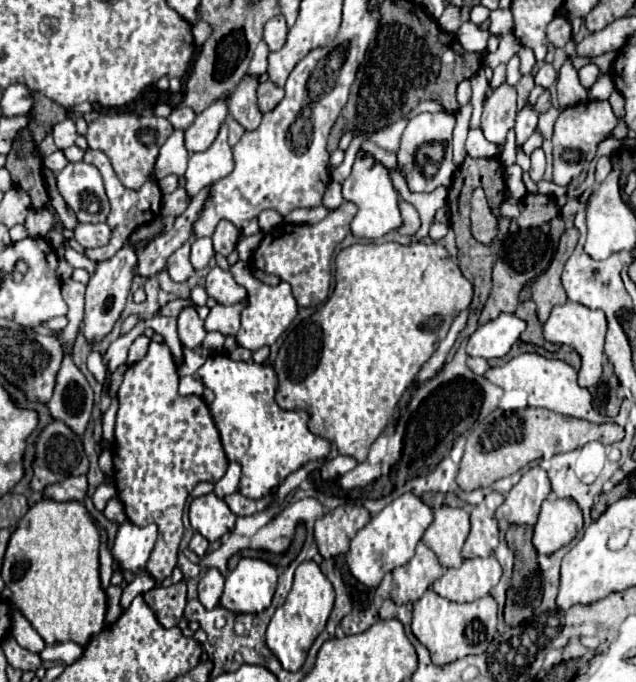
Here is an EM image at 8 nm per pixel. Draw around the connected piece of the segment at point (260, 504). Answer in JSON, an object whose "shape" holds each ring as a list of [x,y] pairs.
{"shape":[[[235,492],[235,494],[225,496],[225,502],[227,502],[227,506],[231,508],[233,514],[237,514],[237,516],[251,516],[251,514],[263,512],[267,508],[267,504],[271,502],[271,496],[267,496],[263,500],[247,500],[241,492]]]}

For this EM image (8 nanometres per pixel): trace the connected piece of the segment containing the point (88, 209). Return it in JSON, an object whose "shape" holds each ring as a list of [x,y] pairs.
{"shape":[[[71,162],[57,174],[57,188],[79,222],[105,222],[109,202],[103,178],[93,164]]]}

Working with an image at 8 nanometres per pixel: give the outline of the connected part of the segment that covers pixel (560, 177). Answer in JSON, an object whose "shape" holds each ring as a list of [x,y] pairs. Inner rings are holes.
{"shape":[[[581,102],[561,110],[553,130],[553,182],[559,186],[571,184],[595,158],[597,144],[617,126],[617,118],[609,102]]]}

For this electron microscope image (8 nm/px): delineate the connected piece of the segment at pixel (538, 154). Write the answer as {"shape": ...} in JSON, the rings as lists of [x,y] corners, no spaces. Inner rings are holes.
{"shape":[[[539,148],[539,150],[535,150],[531,154],[531,170],[529,170],[529,176],[531,176],[533,182],[539,182],[539,180],[543,180],[543,172],[545,172],[545,154]]]}

